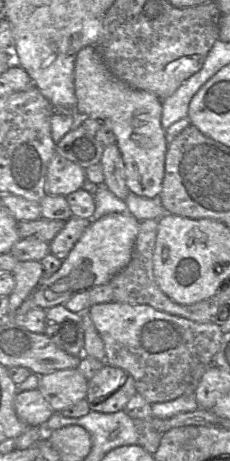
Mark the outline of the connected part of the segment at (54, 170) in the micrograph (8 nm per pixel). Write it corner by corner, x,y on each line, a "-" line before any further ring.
56,152
47,167
45,190
66,197
81,189
85,179
83,168

